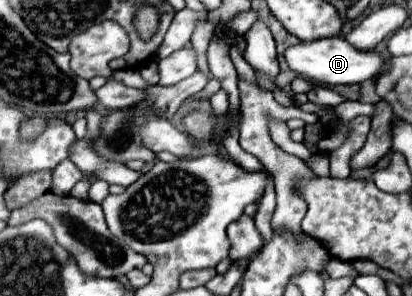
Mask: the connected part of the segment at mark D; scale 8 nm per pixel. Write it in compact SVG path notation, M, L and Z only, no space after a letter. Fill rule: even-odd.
M323 37L323 39L301 41L297 45L291 45L285 51L285 61L297 77L303 77L303 79L309 79L315 83L327 83L327 85L363 83L367 79L377 77L385 67L385 59L379 53L357 51L343 37Z

